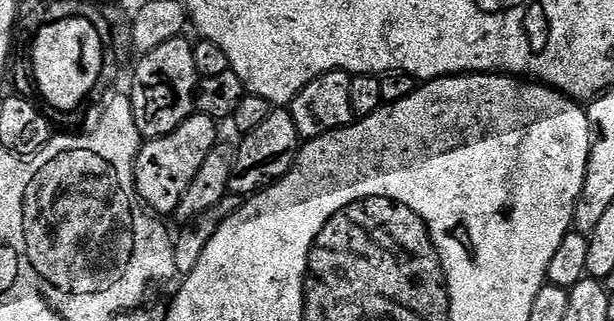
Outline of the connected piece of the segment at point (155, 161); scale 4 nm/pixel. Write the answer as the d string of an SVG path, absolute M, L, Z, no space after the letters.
M197 111L190 114L176 131L163 137L147 140L138 151L138 158L134 164L134 186L147 210L155 214L177 214L180 199L184 199L184 191L196 179L196 171L204 164L204 159L219 144L219 122L214 118Z

